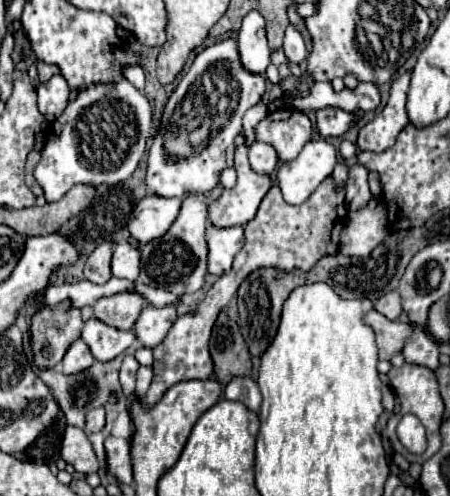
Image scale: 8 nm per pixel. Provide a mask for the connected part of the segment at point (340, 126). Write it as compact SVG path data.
M322 109L316 113L316 131L322 139L342 137L354 125L356 117L342 109Z

